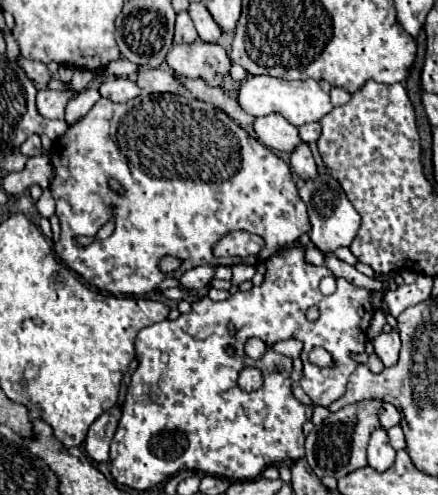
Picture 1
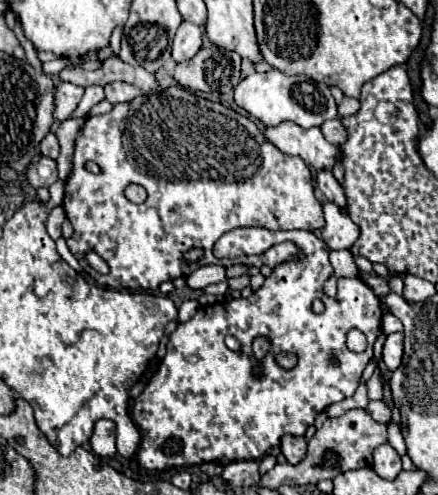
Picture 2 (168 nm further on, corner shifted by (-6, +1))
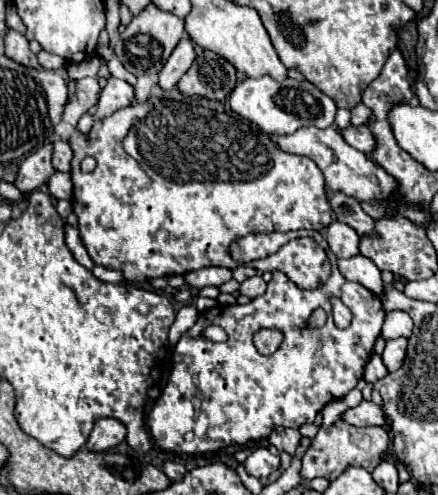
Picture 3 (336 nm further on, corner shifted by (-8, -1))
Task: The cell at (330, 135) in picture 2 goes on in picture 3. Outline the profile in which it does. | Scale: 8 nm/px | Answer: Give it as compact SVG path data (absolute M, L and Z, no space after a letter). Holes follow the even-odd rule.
M350 126L350 128L342 130L340 134L344 136L344 140L350 146L354 146L356 150L360 150L364 154L372 154L374 148L376 148L376 138L374 138L374 134L372 134L372 130L368 126L358 126L358 128Z

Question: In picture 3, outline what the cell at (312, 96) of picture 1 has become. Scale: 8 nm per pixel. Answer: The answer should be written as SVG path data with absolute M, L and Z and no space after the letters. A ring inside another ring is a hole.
M270 76L262 78L246 78L240 82L230 94L230 108L242 118L254 122L266 134L294 134L302 126L328 128L334 124L336 104L324 92L320 92L310 82L298 82L294 78L286 78L284 82L276 82Z

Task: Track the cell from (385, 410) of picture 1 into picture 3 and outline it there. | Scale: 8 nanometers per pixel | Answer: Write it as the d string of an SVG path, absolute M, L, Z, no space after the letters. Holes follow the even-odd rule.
M360 402L358 406L342 412L340 418L352 426L384 426L386 424L380 406L374 402Z

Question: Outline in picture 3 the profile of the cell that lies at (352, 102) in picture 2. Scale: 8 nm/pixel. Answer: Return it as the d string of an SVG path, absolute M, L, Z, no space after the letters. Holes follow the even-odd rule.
M358 104L358 106L352 108L350 112L352 112L352 124L354 124L354 126L364 126L364 124L368 124L370 118L372 118L372 110L370 110L368 106L364 106L364 104Z

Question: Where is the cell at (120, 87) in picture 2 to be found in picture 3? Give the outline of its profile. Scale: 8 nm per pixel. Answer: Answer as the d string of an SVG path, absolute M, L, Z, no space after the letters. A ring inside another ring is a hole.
M114 76L108 78L108 84L104 86L100 100L98 100L98 110L96 118L106 118L114 114L120 108L126 108L134 102L134 88L126 80L118 80Z

